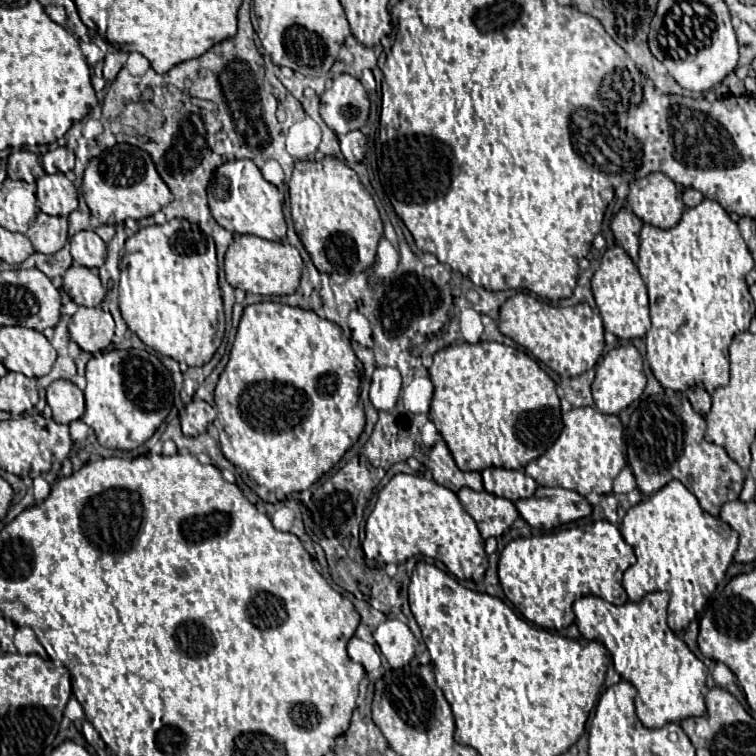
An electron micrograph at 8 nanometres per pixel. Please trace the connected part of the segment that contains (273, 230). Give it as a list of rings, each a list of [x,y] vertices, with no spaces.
[[[230,160],[216,170],[214,180],[208,186],[208,204],[216,222],[230,232],[252,234],[276,242],[284,240],[286,236],[286,222],[282,212],[284,196],[274,184],[262,178],[262,172],[250,160]]]

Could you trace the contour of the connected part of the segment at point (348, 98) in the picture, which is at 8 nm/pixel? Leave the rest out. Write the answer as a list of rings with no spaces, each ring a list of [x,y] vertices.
[[[340,74],[320,98],[320,116],[336,134],[360,130],[370,114],[370,100],[358,78]]]

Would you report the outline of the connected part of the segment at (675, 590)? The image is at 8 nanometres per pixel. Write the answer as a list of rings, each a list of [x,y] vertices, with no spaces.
[[[680,480],[668,482],[658,492],[634,504],[626,512],[620,532],[638,558],[622,578],[628,598],[638,602],[654,590],[668,592],[668,626],[674,632],[682,632],[704,610],[716,586],[724,580],[738,548],[738,532],[720,518],[704,512],[698,498]]]

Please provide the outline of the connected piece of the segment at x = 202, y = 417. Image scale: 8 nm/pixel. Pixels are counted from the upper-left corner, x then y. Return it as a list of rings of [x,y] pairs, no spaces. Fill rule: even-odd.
[[[194,398],[186,406],[184,414],[180,416],[184,436],[198,436],[198,434],[206,432],[208,424],[214,422],[214,418],[216,418],[216,410],[208,402],[204,402],[200,398]]]

